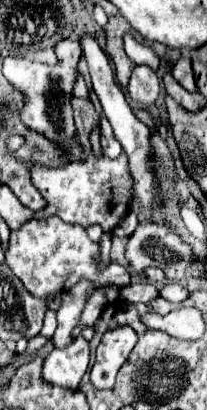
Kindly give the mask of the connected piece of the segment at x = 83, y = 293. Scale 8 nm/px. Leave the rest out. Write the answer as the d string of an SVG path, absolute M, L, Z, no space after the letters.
M81 279L71 291L69 291L69 299L65 299L63 295L63 301L61 301L61 309L57 309L57 331L53 335L53 341L55 341L55 347L65 347L69 345L71 341L71 331L77 327L79 319L81 319L81 313L87 305L87 299L93 295L95 291L95 283L89 281L89 279Z

